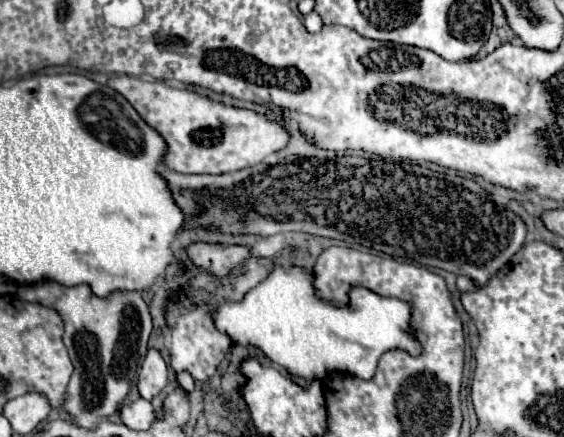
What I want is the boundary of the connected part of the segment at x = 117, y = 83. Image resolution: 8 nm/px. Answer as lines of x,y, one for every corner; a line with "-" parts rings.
119,76
119,78
109,78
107,82
113,90
117,90
121,96
127,98
127,102
139,112
139,116
155,128
165,144
167,150
163,154
163,164
175,172
183,174
223,174
223,172
235,172
245,166
255,166
259,164
265,156
283,150
289,144
289,132
285,126
281,126
275,120
269,120
265,114
249,110
249,108
235,108
227,106
215,100
209,100
207,96
201,96
193,90
179,90
165,86
161,82
143,82
139,78
129,78
129,76

